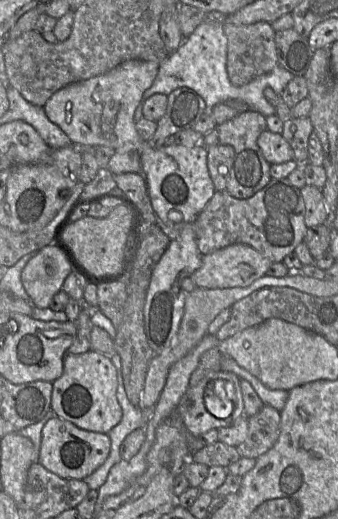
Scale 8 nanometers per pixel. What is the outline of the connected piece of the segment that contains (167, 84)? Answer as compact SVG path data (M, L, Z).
M206 17L194 32L185 38L179 48L159 63L158 73L150 88L148 88L139 102L135 114L135 121L143 116L143 106L146 100L154 94L169 95L179 87L188 87L198 93L205 101L208 108L218 103L225 103L235 108L238 112L257 111L265 117L277 115L283 122L292 117L291 108L286 103L277 106L277 111L265 98L263 90L270 87L277 96L281 96L287 84L295 78L295 75L280 66L272 71L256 77L242 86L231 83L227 72L227 37L224 33L223 22Z

